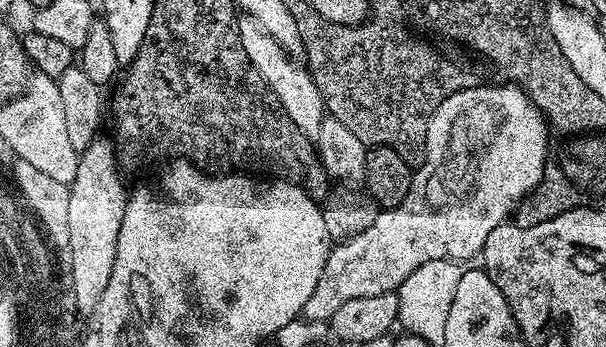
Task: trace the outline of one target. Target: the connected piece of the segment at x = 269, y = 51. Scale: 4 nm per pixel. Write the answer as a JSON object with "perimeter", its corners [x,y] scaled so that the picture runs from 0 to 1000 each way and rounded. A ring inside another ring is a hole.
{"perimeter":[[[399,46],[391,66],[391,92],[398,98],[401,147],[408,147],[408,170],[424,196],[424,213],[434,225],[439,251],[454,271],[467,320],[474,320],[480,354],[493,366],[500,392],[521,401],[526,389],[526,366],[540,334],[540,317],[536,288],[526,274],[526,251],[520,251],[508,196],[498,193],[485,167],[472,156],[467,135],[417,52]]]}

